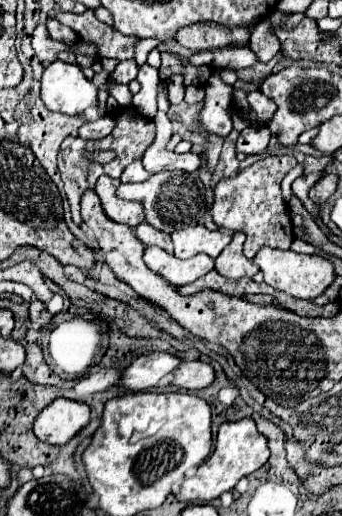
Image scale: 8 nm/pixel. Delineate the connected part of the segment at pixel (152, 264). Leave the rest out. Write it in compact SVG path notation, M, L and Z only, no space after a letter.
M146 247L144 251L144 263L150 271L166 279L168 283L180 287L196 281L198 277L206 275L210 269L214 269L214 261L208 255L196 255L188 261L182 261L160 247Z

